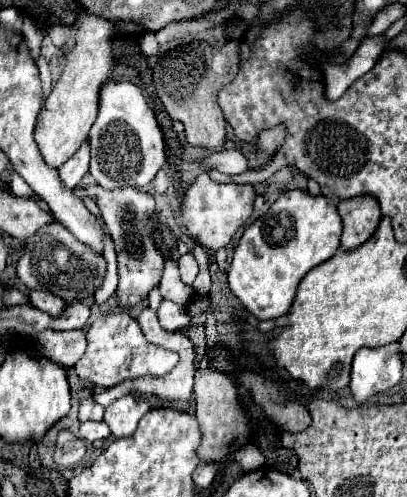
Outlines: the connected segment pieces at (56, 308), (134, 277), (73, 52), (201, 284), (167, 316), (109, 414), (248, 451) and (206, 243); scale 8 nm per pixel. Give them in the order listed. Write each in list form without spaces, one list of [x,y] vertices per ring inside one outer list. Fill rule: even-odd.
[[[29,290],[29,300],[35,308],[39,308],[47,314],[53,314],[53,316],[59,316],[65,308],[65,302],[59,296],[45,292],[45,290]]]
[[[97,184],[83,186],[85,194],[95,198],[101,216],[105,220],[105,228],[111,232],[115,250],[117,250],[117,268],[119,268],[119,286],[117,286],[117,304],[121,308],[129,308],[133,304],[139,304],[147,298],[149,290],[159,284],[161,272],[163,272],[163,256],[155,246],[151,220],[155,214],[155,198],[147,192],[141,192],[133,186],[105,190]]]
[[[79,10],[79,24],[75,26],[51,26],[50,40],[65,54],[65,68],[59,76],[55,88],[51,90],[43,110],[39,114],[39,122],[35,128],[35,142],[45,158],[45,162],[53,168],[65,164],[81,142],[87,138],[97,114],[99,114],[99,94],[103,84],[109,82],[115,58],[113,58],[113,34],[115,26],[111,20],[89,14],[87,10]],[[75,38],[75,46],[65,48],[67,40]]]
[[[201,270],[193,282],[193,288],[197,294],[207,294],[209,288],[211,288],[211,276],[209,276],[209,270]]]
[[[163,300],[159,304],[157,314],[159,314],[159,322],[165,330],[183,330],[191,322],[191,316],[187,314],[187,310],[171,300]]]
[[[127,394],[105,408],[103,420],[107,422],[107,426],[111,428],[111,434],[115,438],[123,438],[123,436],[131,436],[137,430],[139,420],[149,410],[151,410],[151,404],[147,398]]]
[[[247,444],[247,446],[239,448],[233,456],[245,472],[253,472],[253,470],[259,470],[265,466],[265,456],[261,454],[261,450],[255,444]]]
[[[203,172],[185,192],[181,206],[183,224],[187,226],[191,238],[195,238],[195,242],[203,248],[225,248],[231,242],[233,234],[239,230],[239,226],[251,216],[255,196],[257,194],[251,184],[217,184],[209,178],[207,172]]]

